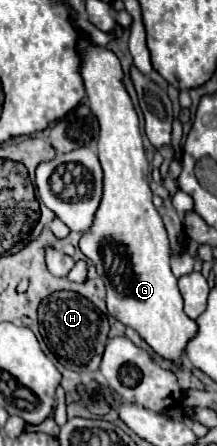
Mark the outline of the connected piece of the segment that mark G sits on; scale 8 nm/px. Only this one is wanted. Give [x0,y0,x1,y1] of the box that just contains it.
[78,40,196,362]

